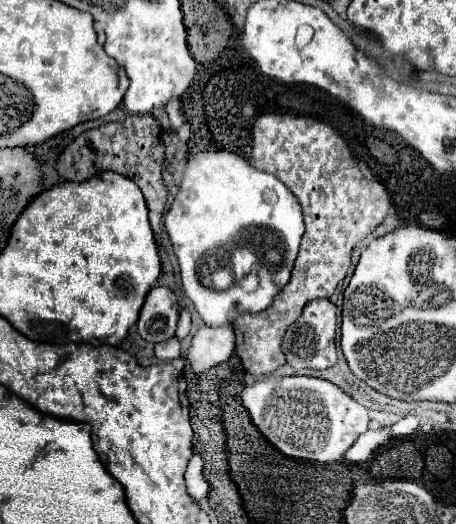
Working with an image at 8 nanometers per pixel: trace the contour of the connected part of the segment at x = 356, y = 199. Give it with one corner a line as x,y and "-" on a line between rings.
264,113
252,123
252,163
256,169
278,177
298,199
304,213
306,233
300,243
290,281
272,305
256,315
238,315
232,321
236,353
244,369
258,377
270,375
286,363
282,337
312,299
330,299
336,285
344,281
352,249
370,235
388,215
390,197
374,179
370,169
356,161
346,141
332,125
303,114

